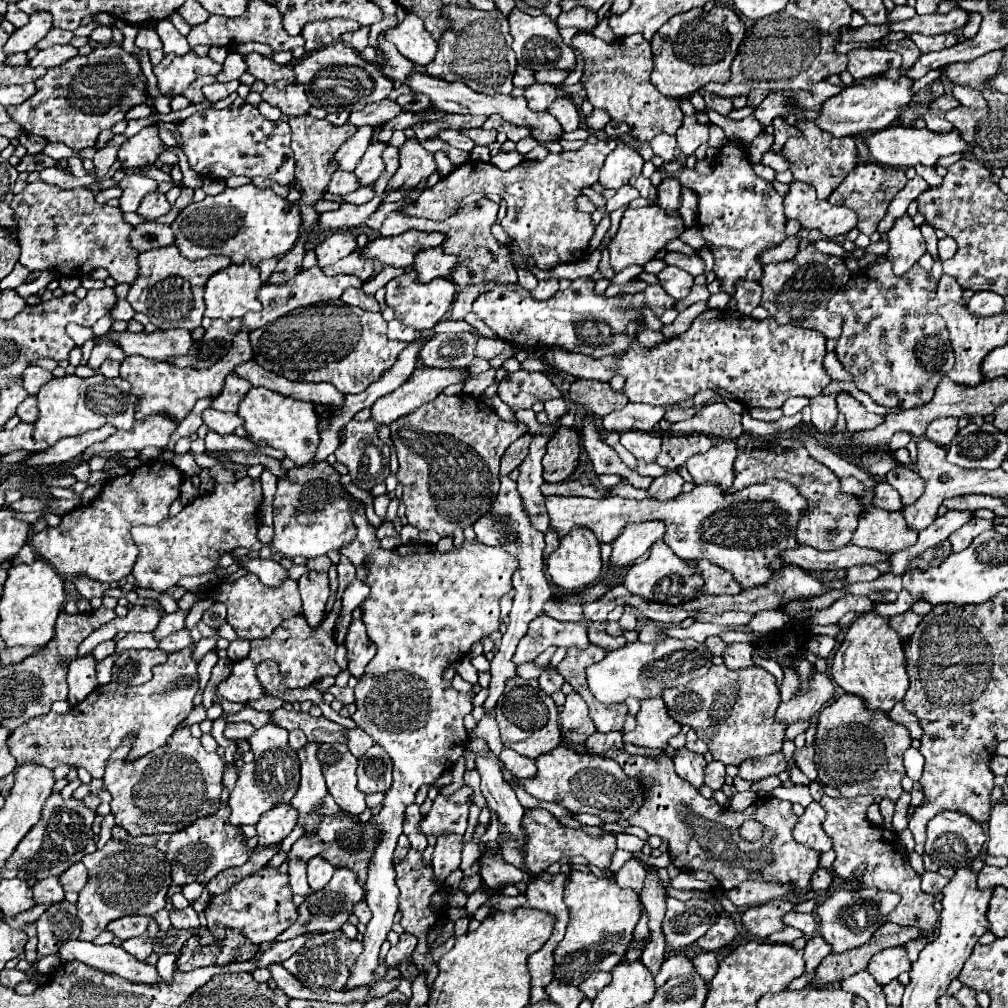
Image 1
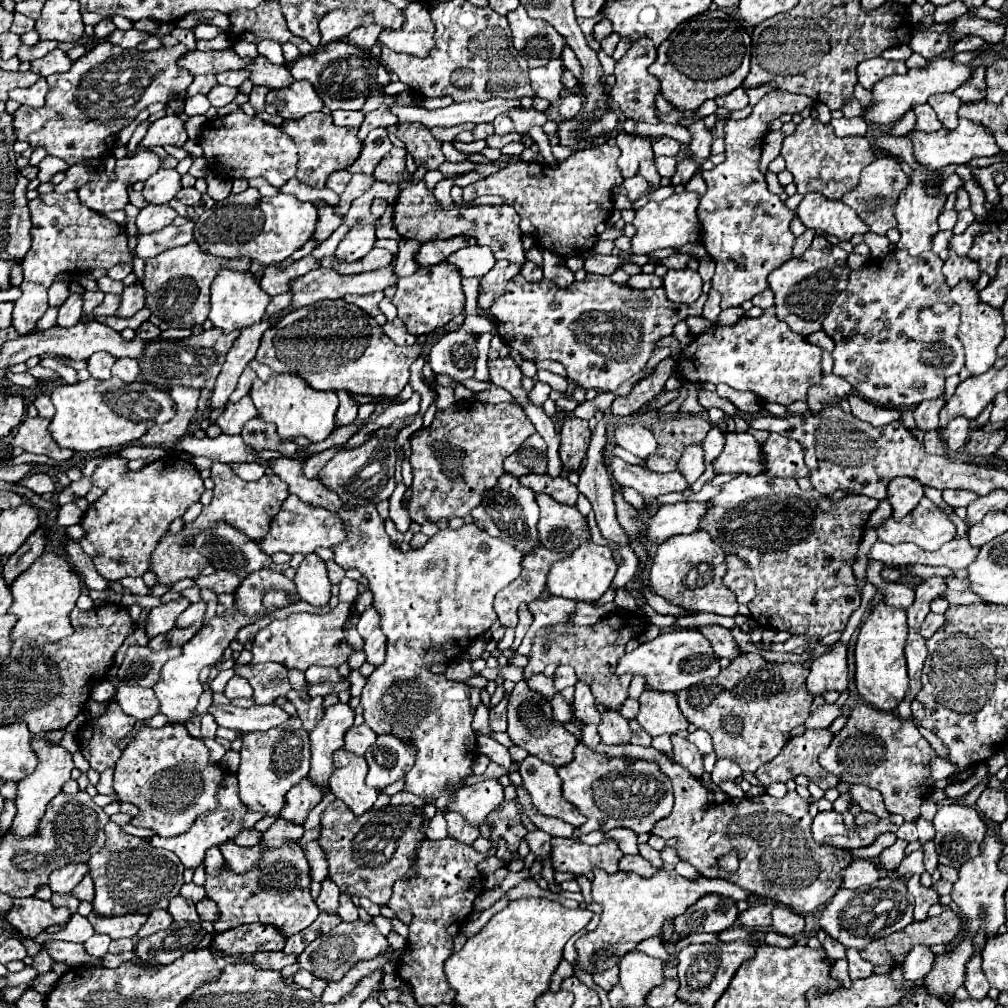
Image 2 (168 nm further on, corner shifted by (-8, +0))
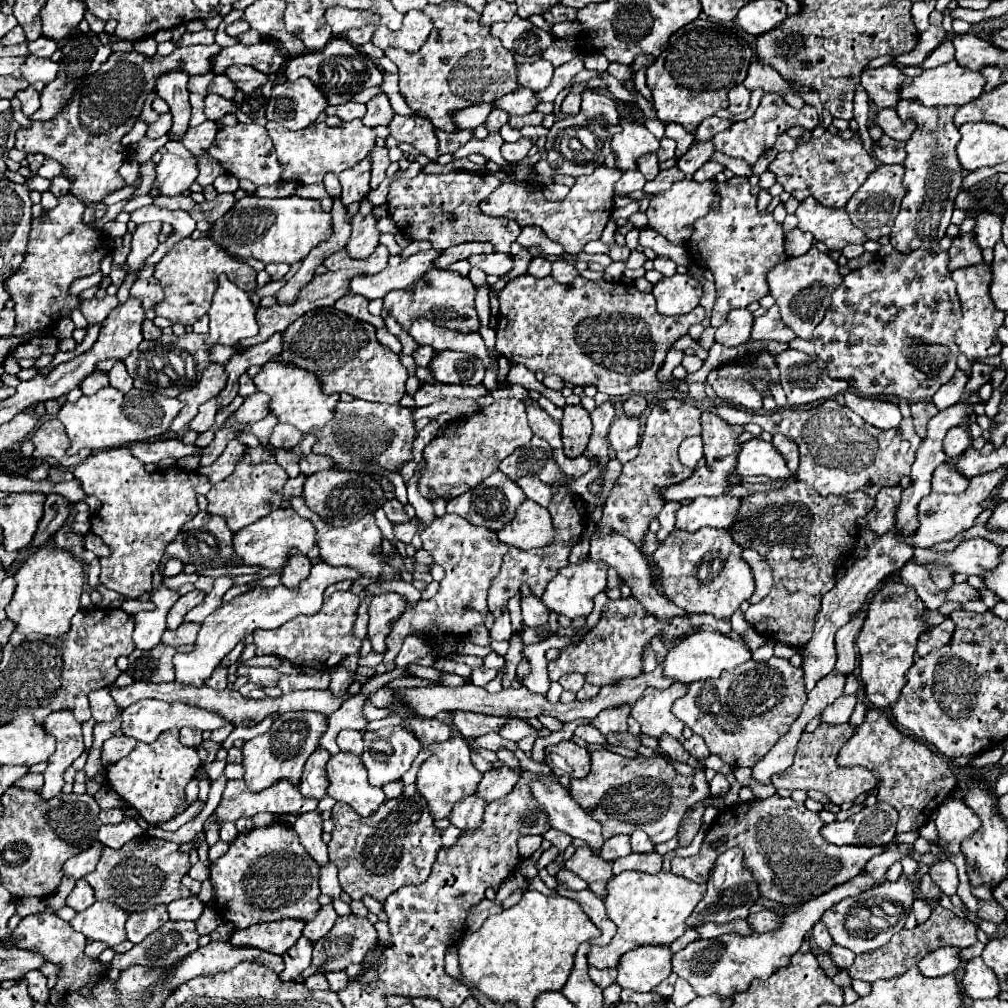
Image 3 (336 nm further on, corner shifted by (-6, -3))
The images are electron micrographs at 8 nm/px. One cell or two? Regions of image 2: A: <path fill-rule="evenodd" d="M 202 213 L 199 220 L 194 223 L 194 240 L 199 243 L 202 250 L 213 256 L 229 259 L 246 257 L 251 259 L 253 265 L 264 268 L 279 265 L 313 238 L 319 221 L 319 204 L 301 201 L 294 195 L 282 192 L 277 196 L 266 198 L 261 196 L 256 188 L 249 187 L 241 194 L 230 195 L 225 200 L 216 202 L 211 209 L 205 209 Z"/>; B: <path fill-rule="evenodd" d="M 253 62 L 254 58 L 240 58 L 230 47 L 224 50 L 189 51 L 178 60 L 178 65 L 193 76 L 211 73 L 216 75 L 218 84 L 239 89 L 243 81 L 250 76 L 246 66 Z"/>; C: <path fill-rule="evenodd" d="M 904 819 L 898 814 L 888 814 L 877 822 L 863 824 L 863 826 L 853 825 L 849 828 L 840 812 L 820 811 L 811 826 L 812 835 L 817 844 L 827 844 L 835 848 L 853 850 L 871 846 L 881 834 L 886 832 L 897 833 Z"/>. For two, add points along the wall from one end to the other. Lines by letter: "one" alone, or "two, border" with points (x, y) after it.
A: one
B: two, border (245, 69), (225, 70), (215, 74)
C: one

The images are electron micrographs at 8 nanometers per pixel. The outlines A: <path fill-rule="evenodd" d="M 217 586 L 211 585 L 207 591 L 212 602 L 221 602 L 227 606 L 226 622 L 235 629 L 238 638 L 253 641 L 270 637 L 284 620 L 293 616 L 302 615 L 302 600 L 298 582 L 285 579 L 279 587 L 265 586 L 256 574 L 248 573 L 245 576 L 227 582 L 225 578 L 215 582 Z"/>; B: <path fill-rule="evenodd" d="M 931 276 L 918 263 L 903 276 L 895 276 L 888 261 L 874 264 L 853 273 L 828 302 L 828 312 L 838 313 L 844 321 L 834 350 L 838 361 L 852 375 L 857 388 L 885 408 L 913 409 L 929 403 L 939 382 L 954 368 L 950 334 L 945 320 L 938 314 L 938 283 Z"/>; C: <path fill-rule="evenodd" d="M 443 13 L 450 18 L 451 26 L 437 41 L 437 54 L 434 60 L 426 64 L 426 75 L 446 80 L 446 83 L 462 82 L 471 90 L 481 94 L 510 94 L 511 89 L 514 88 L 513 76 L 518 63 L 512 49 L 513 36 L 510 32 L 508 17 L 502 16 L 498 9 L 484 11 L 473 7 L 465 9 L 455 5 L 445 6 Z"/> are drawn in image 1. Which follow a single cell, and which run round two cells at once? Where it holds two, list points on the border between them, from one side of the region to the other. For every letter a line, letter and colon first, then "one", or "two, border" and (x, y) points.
A: one
B: one
C: one

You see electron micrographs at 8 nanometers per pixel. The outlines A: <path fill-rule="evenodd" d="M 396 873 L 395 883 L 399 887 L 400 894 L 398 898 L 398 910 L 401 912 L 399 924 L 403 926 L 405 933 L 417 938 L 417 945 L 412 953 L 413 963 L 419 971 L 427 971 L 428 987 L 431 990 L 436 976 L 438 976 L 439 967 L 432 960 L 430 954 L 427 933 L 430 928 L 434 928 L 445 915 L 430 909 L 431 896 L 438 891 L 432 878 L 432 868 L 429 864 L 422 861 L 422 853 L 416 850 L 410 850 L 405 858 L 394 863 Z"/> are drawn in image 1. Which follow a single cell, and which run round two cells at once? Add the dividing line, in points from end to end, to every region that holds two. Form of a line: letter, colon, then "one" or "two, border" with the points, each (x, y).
A: one

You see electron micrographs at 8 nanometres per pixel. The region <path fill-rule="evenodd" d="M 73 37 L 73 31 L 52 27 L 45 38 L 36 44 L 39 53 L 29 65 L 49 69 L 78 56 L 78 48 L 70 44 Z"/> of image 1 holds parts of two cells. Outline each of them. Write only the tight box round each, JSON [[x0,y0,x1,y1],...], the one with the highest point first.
[[36,27,73,50],[29,44,78,69]]

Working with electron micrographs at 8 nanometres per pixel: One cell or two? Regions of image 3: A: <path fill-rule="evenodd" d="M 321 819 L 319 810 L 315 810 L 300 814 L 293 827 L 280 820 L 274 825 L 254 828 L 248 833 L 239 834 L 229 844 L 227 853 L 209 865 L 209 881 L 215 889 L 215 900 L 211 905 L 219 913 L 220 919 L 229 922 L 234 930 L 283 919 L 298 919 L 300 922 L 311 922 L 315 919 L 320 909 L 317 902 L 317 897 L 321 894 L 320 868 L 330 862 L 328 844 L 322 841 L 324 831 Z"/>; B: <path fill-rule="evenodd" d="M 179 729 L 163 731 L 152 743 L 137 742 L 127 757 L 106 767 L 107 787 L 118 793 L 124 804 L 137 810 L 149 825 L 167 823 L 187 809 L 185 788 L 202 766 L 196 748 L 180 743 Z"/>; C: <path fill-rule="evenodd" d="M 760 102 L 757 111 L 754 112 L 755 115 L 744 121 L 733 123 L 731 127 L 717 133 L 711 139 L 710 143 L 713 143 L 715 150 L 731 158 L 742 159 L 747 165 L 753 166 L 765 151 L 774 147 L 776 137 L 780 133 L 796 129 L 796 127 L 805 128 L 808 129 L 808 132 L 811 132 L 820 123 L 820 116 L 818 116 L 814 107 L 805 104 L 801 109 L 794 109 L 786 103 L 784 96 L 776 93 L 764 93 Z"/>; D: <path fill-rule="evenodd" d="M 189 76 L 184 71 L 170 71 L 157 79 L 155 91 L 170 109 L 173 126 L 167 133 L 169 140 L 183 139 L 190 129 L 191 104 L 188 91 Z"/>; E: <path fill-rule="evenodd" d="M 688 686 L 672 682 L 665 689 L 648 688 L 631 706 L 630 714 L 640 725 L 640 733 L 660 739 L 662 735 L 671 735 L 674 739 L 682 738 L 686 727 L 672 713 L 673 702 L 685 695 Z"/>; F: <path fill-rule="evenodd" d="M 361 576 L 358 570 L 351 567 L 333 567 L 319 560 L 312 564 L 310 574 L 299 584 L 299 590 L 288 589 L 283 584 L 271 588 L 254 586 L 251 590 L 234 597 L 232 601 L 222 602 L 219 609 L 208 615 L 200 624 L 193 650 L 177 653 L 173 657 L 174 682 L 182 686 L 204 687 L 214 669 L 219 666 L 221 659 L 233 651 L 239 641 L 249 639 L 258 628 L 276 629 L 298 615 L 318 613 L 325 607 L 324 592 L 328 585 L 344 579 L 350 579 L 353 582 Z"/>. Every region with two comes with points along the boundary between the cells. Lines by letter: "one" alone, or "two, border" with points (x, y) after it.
A: two, border (292, 827), (297, 835), (299, 844), (320, 867)
B: one
C: one
D: one
E: one
F: one

